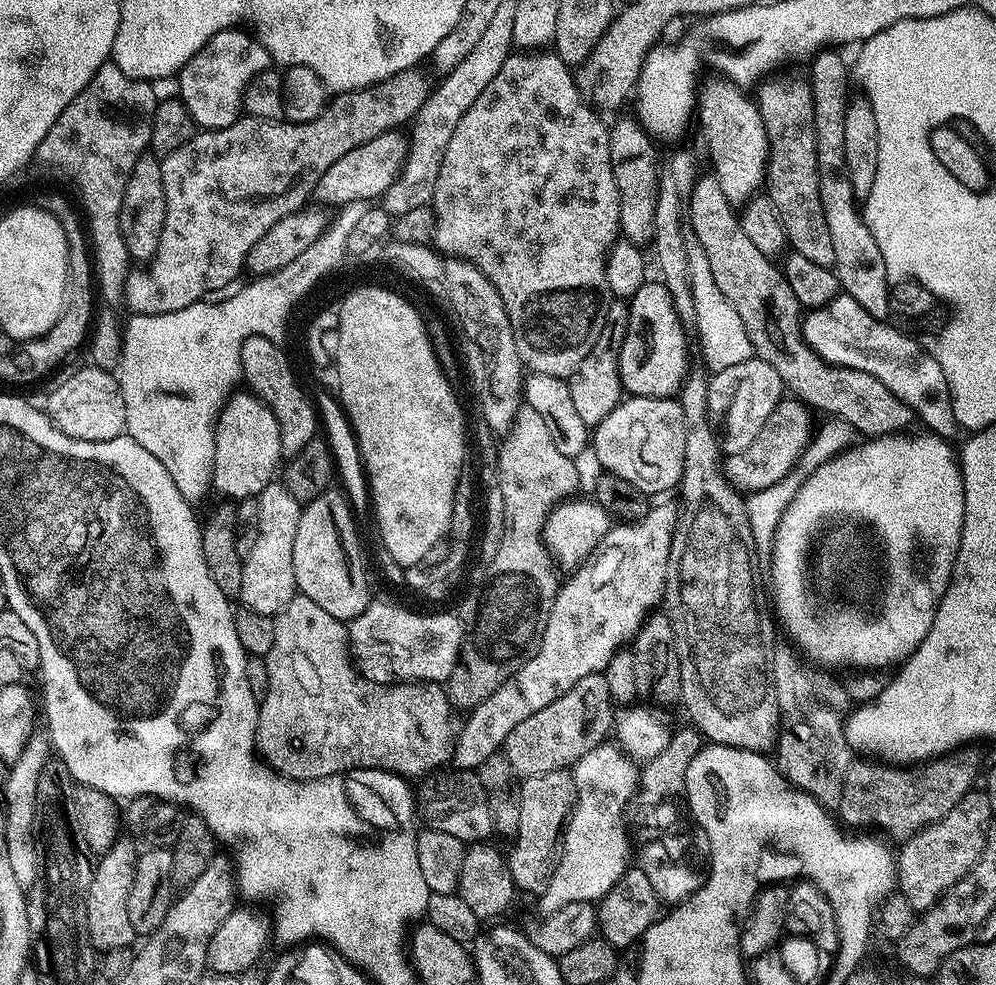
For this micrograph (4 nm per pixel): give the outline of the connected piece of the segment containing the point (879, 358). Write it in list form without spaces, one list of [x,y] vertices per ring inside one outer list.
[[[844,293],[839,294],[839,296],[836,296],[834,299],[831,300],[830,303],[828,303],[826,306],[822,308],[815,308],[811,309],[804,317],[802,320],[802,326],[803,326],[803,336],[804,336],[804,341],[816,353],[819,354],[819,356],[826,361],[828,364],[833,364],[836,367],[841,367],[841,368],[848,368],[848,369],[854,369],[854,370],[862,370],[863,373],[868,373],[868,374],[873,374],[874,378],[878,378],[880,382],[896,398],[898,398],[899,401],[902,401],[902,403],[917,416],[918,420],[922,420],[925,424],[923,424],[930,432],[932,432],[933,435],[940,435],[944,439],[950,440],[953,439],[953,435],[957,432],[959,433],[959,425],[956,422],[956,419],[954,418],[954,410],[953,410],[953,400],[952,400],[952,395],[950,394],[949,390],[949,382],[946,381],[946,374],[943,373],[942,371],[942,366],[941,363],[938,362],[936,356],[928,349],[928,351],[920,346],[912,337],[904,334],[902,331],[898,330],[896,327],[891,325],[889,321],[885,320],[880,320],[874,318],[872,314],[867,313],[865,309],[862,308],[854,300],[854,298],[850,298],[849,295],[846,295]]]

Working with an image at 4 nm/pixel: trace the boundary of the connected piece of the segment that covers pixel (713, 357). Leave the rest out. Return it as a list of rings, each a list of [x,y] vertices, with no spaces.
[[[700,243],[688,244],[688,275],[692,282],[692,297],[696,319],[694,327],[700,335],[704,360],[708,363],[709,373],[715,374],[726,370],[726,366],[738,366],[738,362],[753,359],[752,343],[746,338],[746,326],[742,326],[742,318],[738,318],[738,310],[726,299],[726,294],[718,290],[718,282],[714,282],[714,273],[710,270],[710,262],[704,254]]]

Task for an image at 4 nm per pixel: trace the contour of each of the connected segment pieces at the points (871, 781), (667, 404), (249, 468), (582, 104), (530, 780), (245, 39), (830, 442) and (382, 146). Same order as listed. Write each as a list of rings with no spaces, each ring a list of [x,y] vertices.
[[[972,750],[938,756],[935,760],[912,767],[889,766],[868,758],[853,759],[846,770],[844,793],[838,809],[839,819],[849,829],[877,828],[895,842],[903,842],[915,832],[923,830],[927,824],[938,822],[950,814],[950,810],[962,802],[966,793],[973,791],[972,783],[977,769],[978,763]]]
[[[632,396],[625,399],[606,417],[603,422],[595,425],[591,437],[591,447],[595,448],[598,460],[605,473],[626,478],[638,490],[649,494],[668,492],[677,487],[680,477],[684,474],[684,451],[686,450],[686,430],[684,411],[679,399],[661,398],[658,396]]]
[[[247,390],[237,391],[229,396],[220,411],[220,417],[216,419],[216,441],[214,442],[214,470],[212,471],[212,483],[215,491],[220,491],[224,498],[231,498],[239,502],[259,496],[261,490],[273,483],[272,476],[281,467],[280,431],[278,430],[278,418],[274,418],[271,410],[257,397]]]
[[[513,54],[506,58],[506,62],[502,62],[502,70],[498,70],[497,76],[491,80],[486,86],[486,90],[482,90],[482,94],[478,94],[478,99],[470,105],[470,110],[466,110],[466,114],[462,114],[462,118],[458,118],[458,127],[455,128],[453,136],[450,137],[450,142],[446,146],[446,154],[442,160],[440,167],[440,174],[436,189],[432,195],[431,207],[436,213],[436,239],[434,241],[435,247],[441,253],[451,254],[454,257],[461,257],[469,260],[469,262],[476,265],[478,270],[482,272],[490,280],[490,282],[497,288],[498,294],[501,295],[502,302],[508,311],[510,318],[510,326],[514,330],[514,342],[518,346],[518,354],[520,359],[524,361],[525,365],[532,372],[541,372],[542,374],[554,374],[555,376],[563,376],[565,378],[572,375],[572,371],[577,368],[582,362],[582,358],[586,358],[586,354],[590,354],[590,350],[594,350],[594,346],[598,342],[598,334],[602,334],[602,330],[608,321],[608,307],[613,302],[612,288],[608,284],[608,271],[606,270],[606,262],[612,248],[616,244],[618,237],[621,235],[620,230],[620,191],[614,182],[614,170],[612,169],[612,159],[610,158],[610,142],[608,141],[608,134],[610,131],[607,123],[603,124],[599,120],[601,117],[590,107],[587,100],[580,94],[579,88],[576,86],[576,78],[573,69],[569,65],[562,62],[562,58],[555,54]]]
[[[568,768],[550,770],[523,778],[520,789],[518,834],[507,853],[508,869],[521,893],[539,894],[548,887],[562,851],[562,837],[572,809],[576,806],[576,783]]]
[[[247,31],[216,32],[178,73],[178,98],[201,129],[225,128],[240,119],[246,86],[259,72],[269,71],[271,64],[268,63],[273,63],[274,57],[260,45],[255,35],[248,33],[247,36],[244,32]]]
[[[831,416],[827,417],[825,421],[826,422],[822,423],[821,426],[819,423],[806,450],[801,454],[799,462],[797,462],[782,479],[772,486],[768,486],[766,490],[762,492],[751,493],[745,499],[745,508],[751,526],[754,548],[759,555],[761,552],[764,558],[771,557],[778,522],[781,521],[781,516],[788,508],[790,502],[797,496],[798,490],[805,484],[806,478],[818,470],[818,467],[824,465],[825,462],[841,454],[852,445],[855,445],[859,439],[860,435],[857,428],[842,417]]]
[[[399,131],[383,132],[378,138],[366,142],[362,146],[354,146],[350,154],[342,154],[322,178],[318,178],[314,200],[317,205],[336,204],[343,206],[350,202],[383,197],[385,190],[396,181],[396,176],[404,166],[404,159],[408,156],[408,141]]]

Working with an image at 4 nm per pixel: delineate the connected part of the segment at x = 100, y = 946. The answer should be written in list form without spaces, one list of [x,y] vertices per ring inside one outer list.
[[[127,838],[116,840],[108,852],[95,861],[90,890],[86,894],[86,930],[97,953],[103,954],[119,948],[132,948],[138,937],[134,926],[130,926],[130,886],[134,882],[136,857],[135,848]]]

